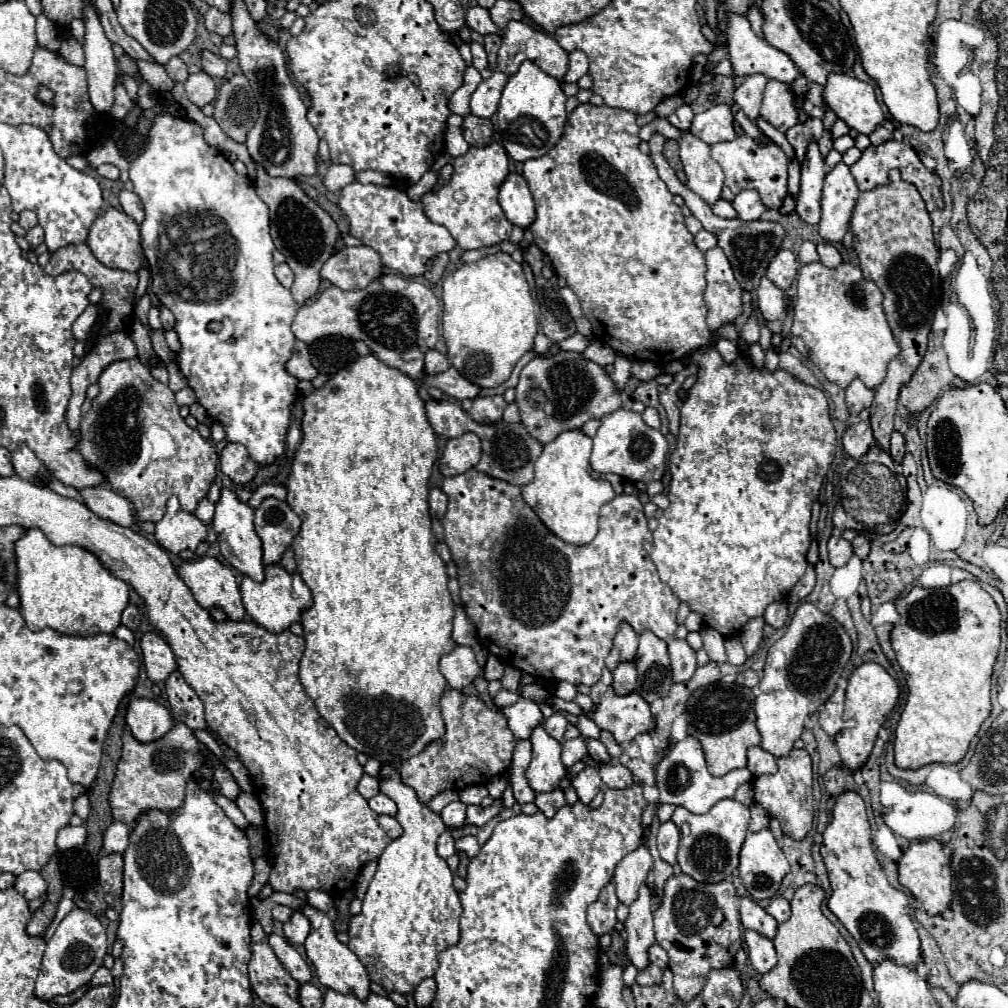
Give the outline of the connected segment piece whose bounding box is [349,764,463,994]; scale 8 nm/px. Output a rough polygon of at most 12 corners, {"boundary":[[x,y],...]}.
{"boundary":[[383,764],[403,834],[377,862],[349,948],[413,994],[459,940],[461,902],[435,852],[447,830]]}

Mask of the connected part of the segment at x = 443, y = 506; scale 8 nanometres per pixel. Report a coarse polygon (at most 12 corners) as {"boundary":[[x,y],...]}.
{"boundary":[[433,488],[429,492],[429,514],[441,520],[447,512],[447,496]]}

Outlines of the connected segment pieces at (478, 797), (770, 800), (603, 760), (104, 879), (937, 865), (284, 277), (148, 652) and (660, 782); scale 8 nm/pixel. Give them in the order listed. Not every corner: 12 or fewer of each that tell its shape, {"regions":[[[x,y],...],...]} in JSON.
{"regions":[[[469,786],[459,798],[467,805],[481,804],[485,786]],[[805,750],[753,782],[755,802],[803,840],[813,826],[813,772]],[[585,740],[597,764],[609,764],[611,756],[599,740]],[[123,856],[99,860],[99,884],[105,902],[121,910]],[[937,840],[911,842],[899,882],[931,916],[951,902],[951,860]],[[287,264],[275,268],[275,276],[285,288],[293,284],[293,272]],[[143,634],[145,672],[153,682],[177,668],[169,644],[159,634]],[[675,742],[655,768],[661,802],[705,814],[751,782],[707,772],[701,744]]]}

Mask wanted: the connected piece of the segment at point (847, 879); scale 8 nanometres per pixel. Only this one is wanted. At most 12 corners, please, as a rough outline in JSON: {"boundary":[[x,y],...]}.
{"boundary":[[837,796],[827,906],[871,964],[915,968],[909,898],[877,862],[865,802]]}

